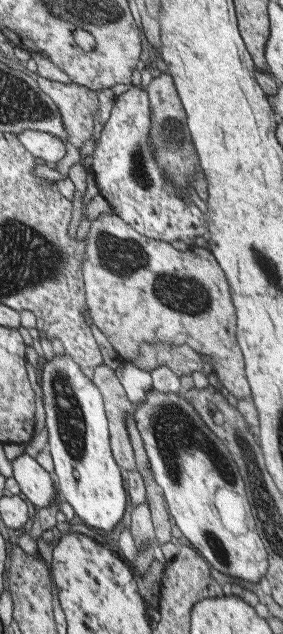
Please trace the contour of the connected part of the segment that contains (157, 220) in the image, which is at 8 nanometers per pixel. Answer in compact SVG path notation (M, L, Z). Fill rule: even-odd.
M132 84L118 89L109 118L100 132L99 142L95 143L89 172L95 178L98 193L107 200L113 213L139 235L192 245L195 237L205 236L208 231L204 215L193 203L175 199L171 182L161 176L163 170L147 144L151 127L148 94Z

